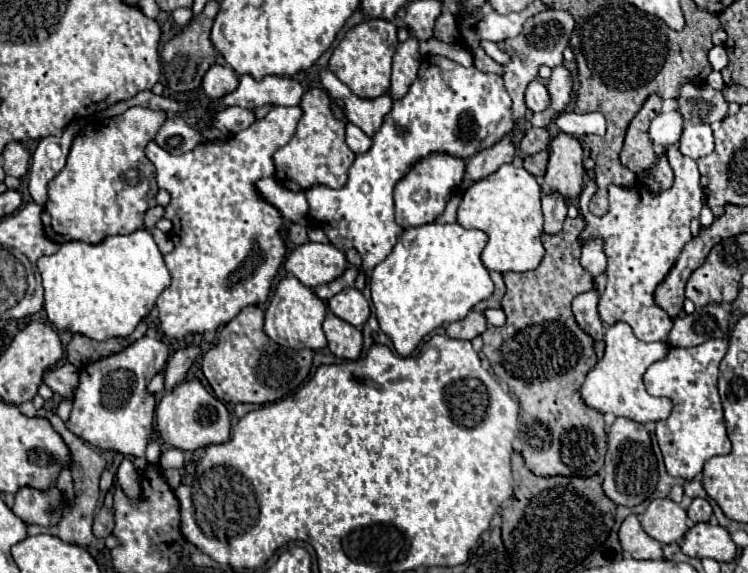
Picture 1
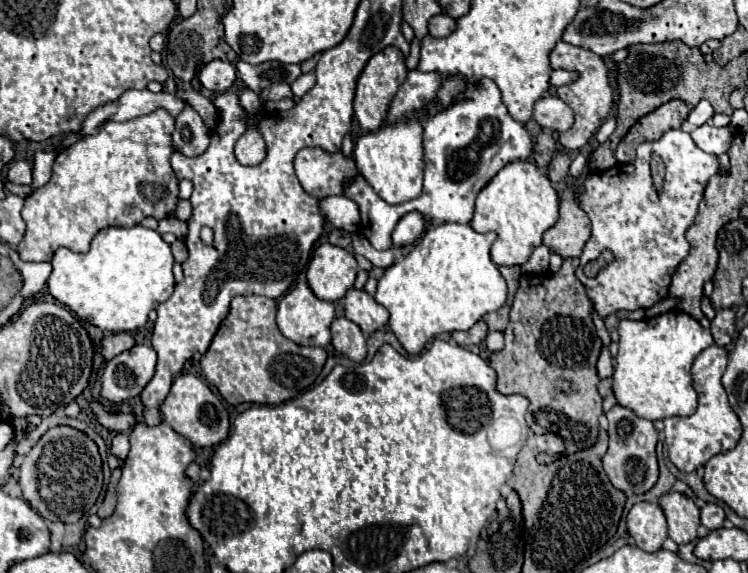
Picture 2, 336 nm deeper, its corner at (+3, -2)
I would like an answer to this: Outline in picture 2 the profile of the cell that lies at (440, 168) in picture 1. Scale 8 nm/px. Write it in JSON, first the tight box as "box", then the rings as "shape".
{"box":[392,212,424,246],"shape":[[[408,212],[396,224],[394,234],[392,234],[392,242],[394,242],[394,246],[408,244],[408,242],[416,240],[422,234],[422,230],[424,230],[424,216],[420,212]]]}

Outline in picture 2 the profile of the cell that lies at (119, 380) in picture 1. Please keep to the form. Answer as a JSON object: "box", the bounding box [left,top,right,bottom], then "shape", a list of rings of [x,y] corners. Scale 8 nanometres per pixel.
{"box":[102,346,156,402],"shape":[[[150,346],[134,348],[108,360],[102,372],[102,398],[108,402],[124,402],[136,398],[152,380],[156,370],[156,352]]]}

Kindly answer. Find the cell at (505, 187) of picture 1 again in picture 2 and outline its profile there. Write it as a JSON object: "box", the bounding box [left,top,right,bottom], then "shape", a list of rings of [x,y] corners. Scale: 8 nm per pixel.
{"box":[470,160,558,266],"shape":[[[516,160],[508,166],[504,166],[478,194],[476,198],[476,210],[474,218],[470,220],[470,226],[476,232],[496,232],[498,238],[492,244],[492,262],[496,266],[522,266],[528,262],[532,250],[542,244],[542,234],[554,226],[558,220],[558,194],[552,188],[548,176],[536,168],[536,164],[528,160]]]}

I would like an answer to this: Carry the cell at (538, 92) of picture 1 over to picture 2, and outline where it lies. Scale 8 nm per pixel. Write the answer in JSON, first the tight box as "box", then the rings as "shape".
{"box":[534,94,574,132],"shape":[[[546,94],[534,104],[534,120],[542,128],[566,132],[574,124],[574,112],[558,96]]]}

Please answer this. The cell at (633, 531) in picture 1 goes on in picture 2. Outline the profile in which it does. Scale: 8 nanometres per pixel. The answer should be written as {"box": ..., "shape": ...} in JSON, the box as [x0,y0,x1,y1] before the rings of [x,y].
{"box":[626,502,666,552],"shape":[[[638,502],[630,508],[626,518],[628,534],[634,544],[644,552],[658,552],[666,540],[666,518],[658,504]]]}

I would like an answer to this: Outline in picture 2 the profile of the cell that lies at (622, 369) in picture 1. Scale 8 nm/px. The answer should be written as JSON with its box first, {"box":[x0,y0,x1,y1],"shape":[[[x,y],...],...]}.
{"box":[612,310,714,420],"shape":[[[670,310],[666,314],[660,314],[656,318],[646,318],[646,320],[622,320],[620,322],[620,340],[618,340],[618,356],[616,356],[616,366],[612,374],[612,392],[618,400],[620,406],[630,408],[636,416],[646,418],[646,420],[664,420],[670,416],[690,416],[698,402],[694,404],[694,386],[692,386],[692,362],[694,358],[708,348],[714,340],[708,328],[702,328],[692,316],[688,316],[682,310]]]}

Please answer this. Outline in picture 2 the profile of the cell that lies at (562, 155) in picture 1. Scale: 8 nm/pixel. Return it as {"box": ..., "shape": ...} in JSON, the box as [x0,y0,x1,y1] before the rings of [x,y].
{"box":[544,188,590,258],"shape":[[[564,188],[558,196],[560,218],[550,230],[544,232],[544,244],[562,258],[580,256],[586,240],[590,238],[590,220],[580,208],[574,188]]]}

